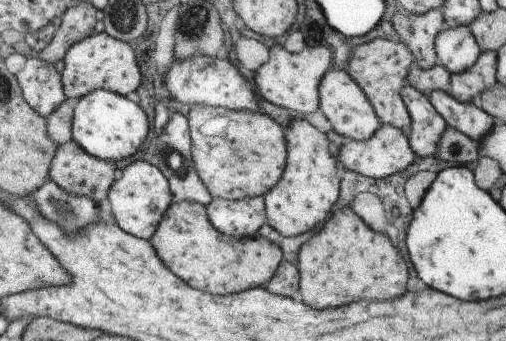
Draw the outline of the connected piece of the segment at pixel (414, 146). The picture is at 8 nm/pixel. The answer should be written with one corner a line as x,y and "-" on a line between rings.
407,82
400,88
400,97
410,118
410,128
406,133
410,150
417,157
433,157
436,146
438,146
438,140
440,140
447,124
436,114
436,110
431,106
430,99
427,99
424,94
420,94
418,90
414,90

